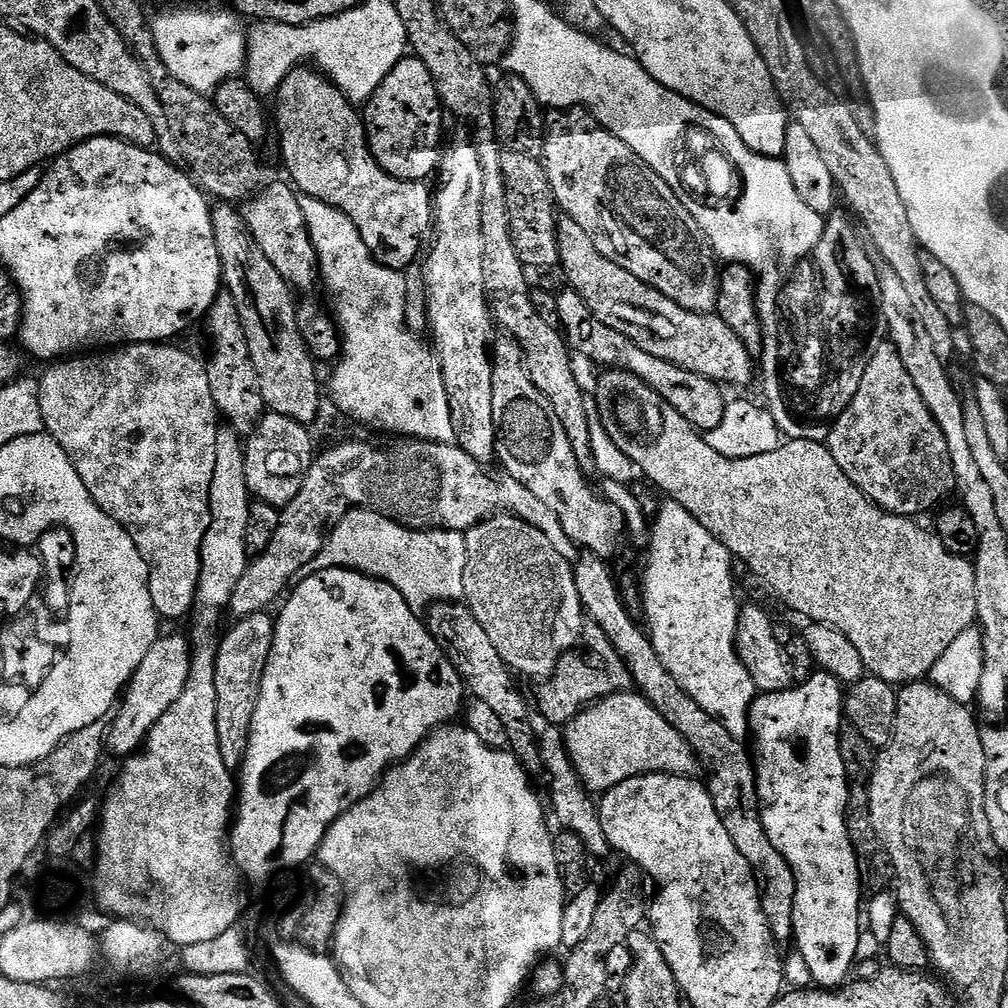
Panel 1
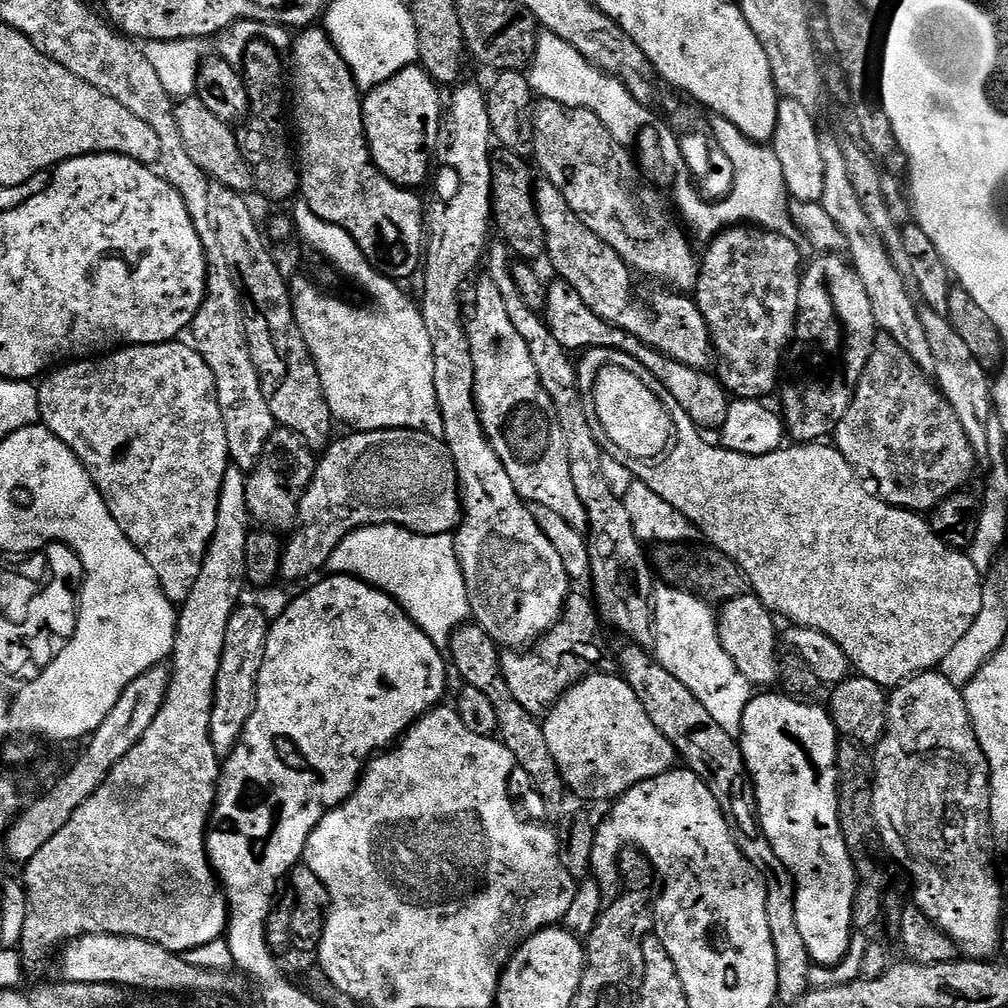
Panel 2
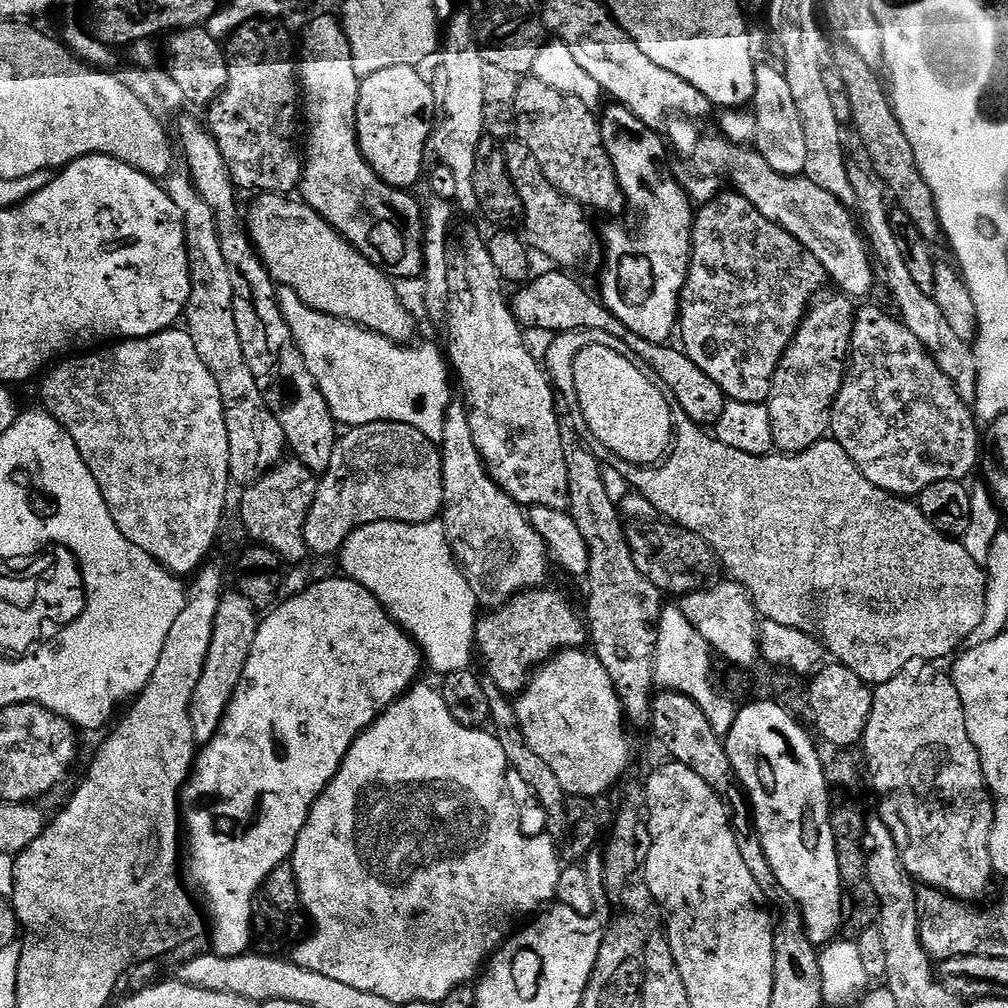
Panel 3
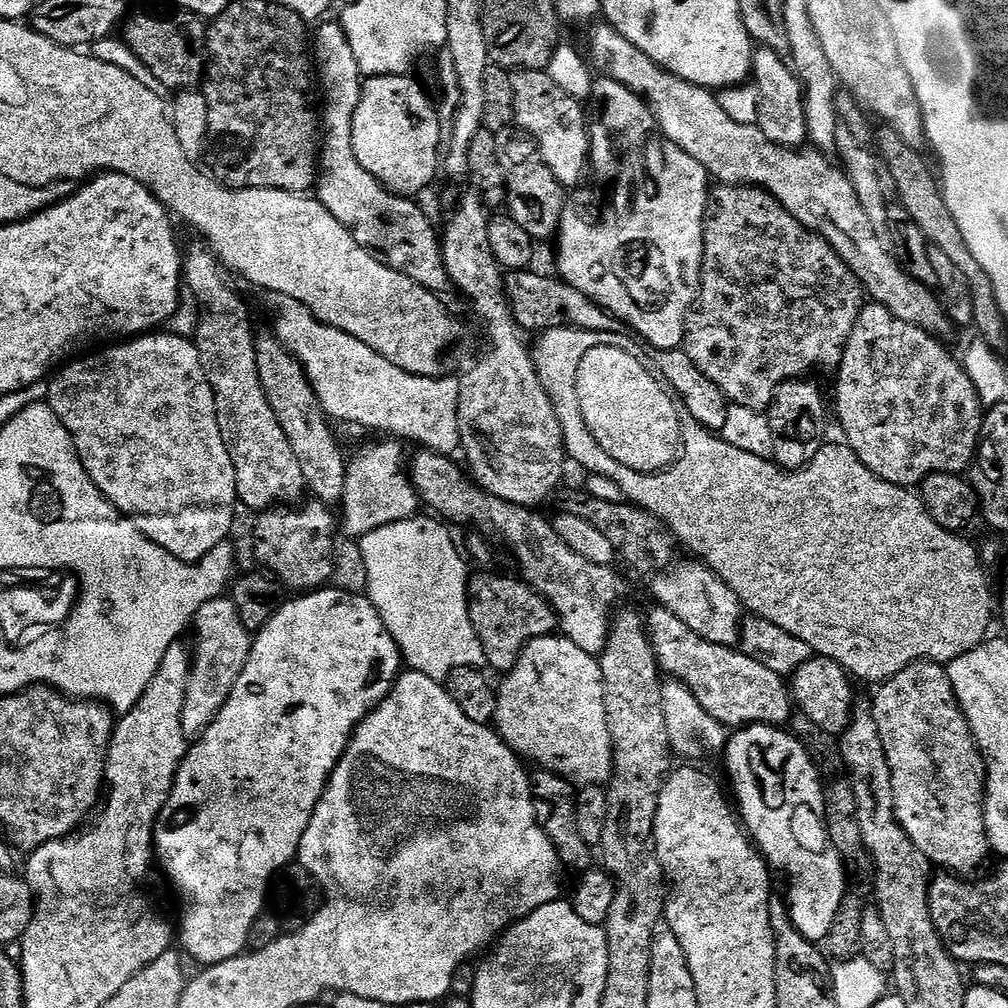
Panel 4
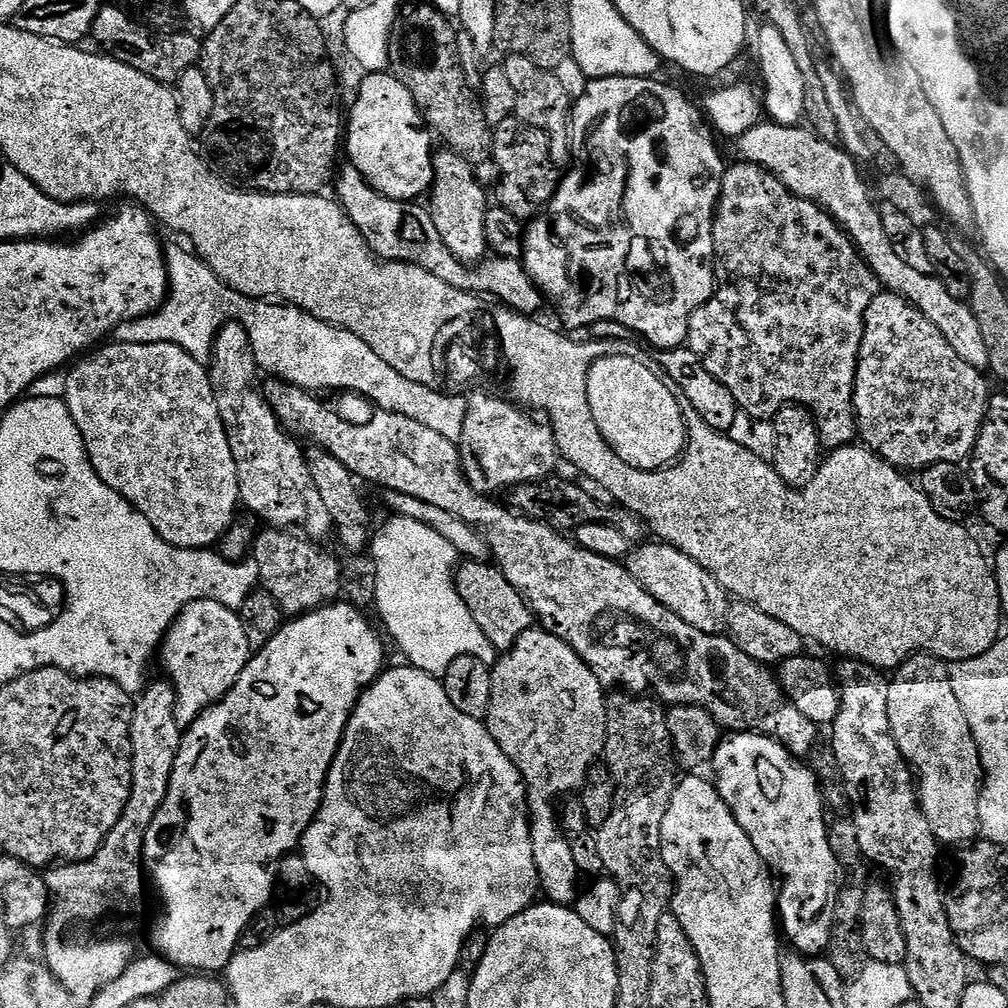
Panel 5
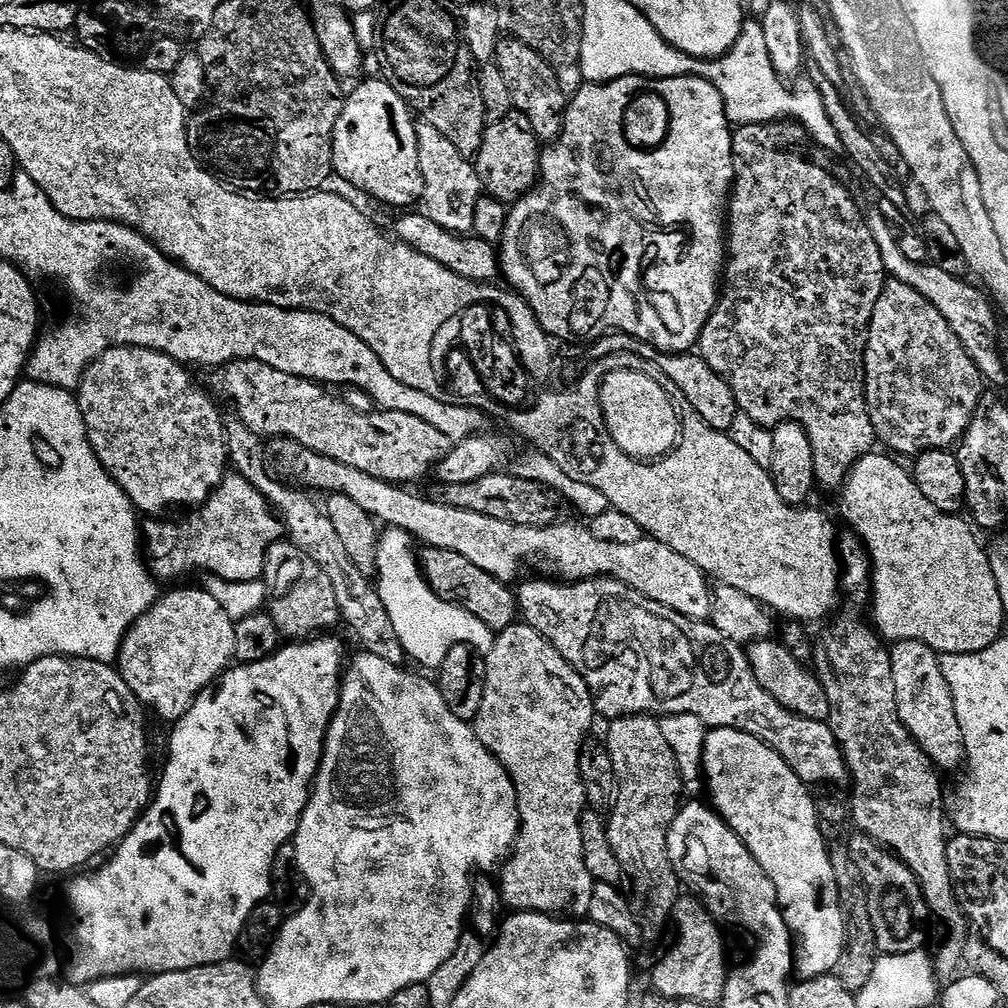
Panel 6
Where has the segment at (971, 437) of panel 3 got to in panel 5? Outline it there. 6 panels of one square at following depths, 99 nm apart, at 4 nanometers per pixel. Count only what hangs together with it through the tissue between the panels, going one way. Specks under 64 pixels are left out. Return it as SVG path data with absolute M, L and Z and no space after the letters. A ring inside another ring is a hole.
M880 290L873 295L868 308L864 312L864 333L860 335L860 354L856 357L856 382L852 385L852 410L856 413L856 431L863 447L869 452L876 453L887 464L901 470L919 470L928 468L931 464L959 465L960 459L969 457L975 444L975 436L983 423L983 416L988 407L990 391L984 385L984 380L979 376L977 365L968 364L946 342L946 338L932 323L920 313L919 308L913 308L902 296L895 292Z

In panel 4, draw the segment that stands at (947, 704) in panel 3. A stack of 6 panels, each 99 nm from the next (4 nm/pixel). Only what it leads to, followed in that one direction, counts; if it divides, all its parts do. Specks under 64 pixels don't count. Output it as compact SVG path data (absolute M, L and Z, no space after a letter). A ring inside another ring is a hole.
M918 660L911 664L909 668L903 668L899 674L892 676L889 680L883 681L875 689L876 701L871 701L872 716L876 719L880 741L884 747L884 753L890 766L892 775L892 797L894 798L894 810L896 820L902 830L910 838L914 847L928 860L929 865L938 867L940 870L947 870L952 874L972 874L972 872L987 856L990 856L988 847L988 835L986 834L986 822L984 821L984 793L986 791L986 769L984 767L984 756L980 753L980 747L976 745L976 740L972 737L970 726L966 722L964 712L960 709L960 704L956 701L954 690L950 686L950 678L945 665L937 664L931 660Z

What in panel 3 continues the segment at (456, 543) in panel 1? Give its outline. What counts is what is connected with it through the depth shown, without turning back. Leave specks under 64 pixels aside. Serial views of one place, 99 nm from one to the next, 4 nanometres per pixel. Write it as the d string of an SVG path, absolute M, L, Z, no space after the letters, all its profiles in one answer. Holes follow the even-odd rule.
M439 519L431 520L429 524L403 524L402 522L374 522L370 526L362 526L358 530L354 530L354 534L350 534L350 538L346 538L346 542L344 543L343 548L340 549L338 553L338 561L340 560L340 568L345 577L347 579L353 580L354 582L358 582L362 586L366 586L366 590L370 590L370 594L374 594L374 598L378 598L378 602L382 607L386 609L392 615L392 619L396 621L397 624L400 625L401 628L404 629L405 632L408 633L409 636L412 637L412 640L415 644L420 647L420 651L422 653L423 659L426 661L427 667L428 664L433 668L434 671L440 672L439 675L441 677L449 676L451 672L467 672L469 669L473 667L472 665L472 656L474 660L474 653L476 652L476 622L478 619L478 605L476 602L476 595L474 594L474 590L470 590L470 582L466 582L466 578L460 572L460 565L456 563L456 558L452 554L452 548L448 544L448 535L446 534L446 530L444 529L443 523Z

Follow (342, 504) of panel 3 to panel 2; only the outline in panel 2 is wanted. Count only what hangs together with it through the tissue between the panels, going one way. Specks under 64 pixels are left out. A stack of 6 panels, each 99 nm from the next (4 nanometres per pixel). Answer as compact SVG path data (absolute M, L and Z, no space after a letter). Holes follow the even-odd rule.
M383 428L382 430L374 430L373 432L353 431L352 436L344 436L333 439L329 443L326 451L319 457L316 473L310 477L306 487L303 489L302 495L298 500L298 519L294 525L293 534L284 544L284 557L280 560L280 576L288 580L304 580L307 576L315 577L320 567L331 558L337 555L338 549L343 545L344 539L354 530L365 528L371 524L397 524L399 528L405 528L411 532L417 532L423 536L446 536L455 533L460 526L460 517L462 509L460 507L460 483L456 477L456 467L454 466L454 458L450 454L450 450L444 445L443 439L439 436L431 436L422 430L414 430L413 428Z

